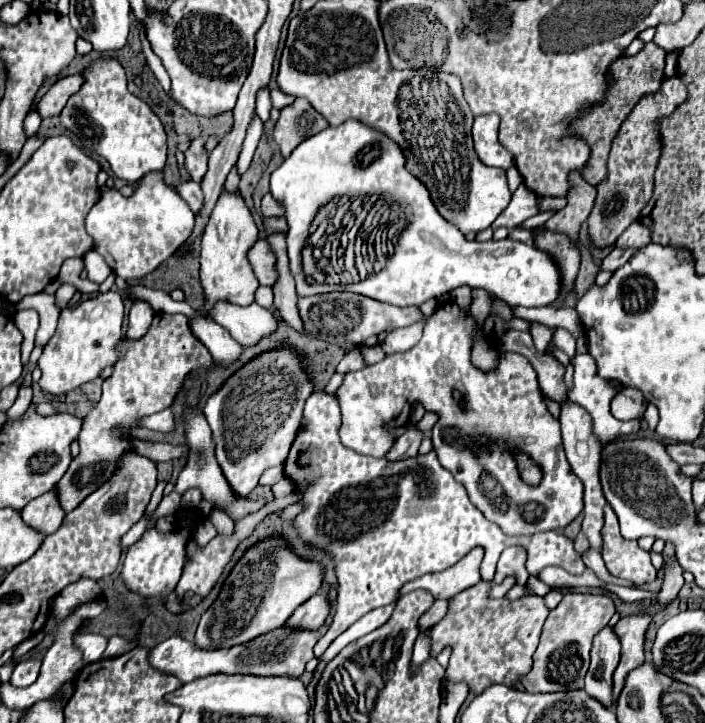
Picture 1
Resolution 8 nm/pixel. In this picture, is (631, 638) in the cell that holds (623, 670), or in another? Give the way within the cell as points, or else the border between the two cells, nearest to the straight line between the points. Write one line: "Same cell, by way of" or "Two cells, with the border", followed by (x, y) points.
Same cell, by way of (633, 653)

